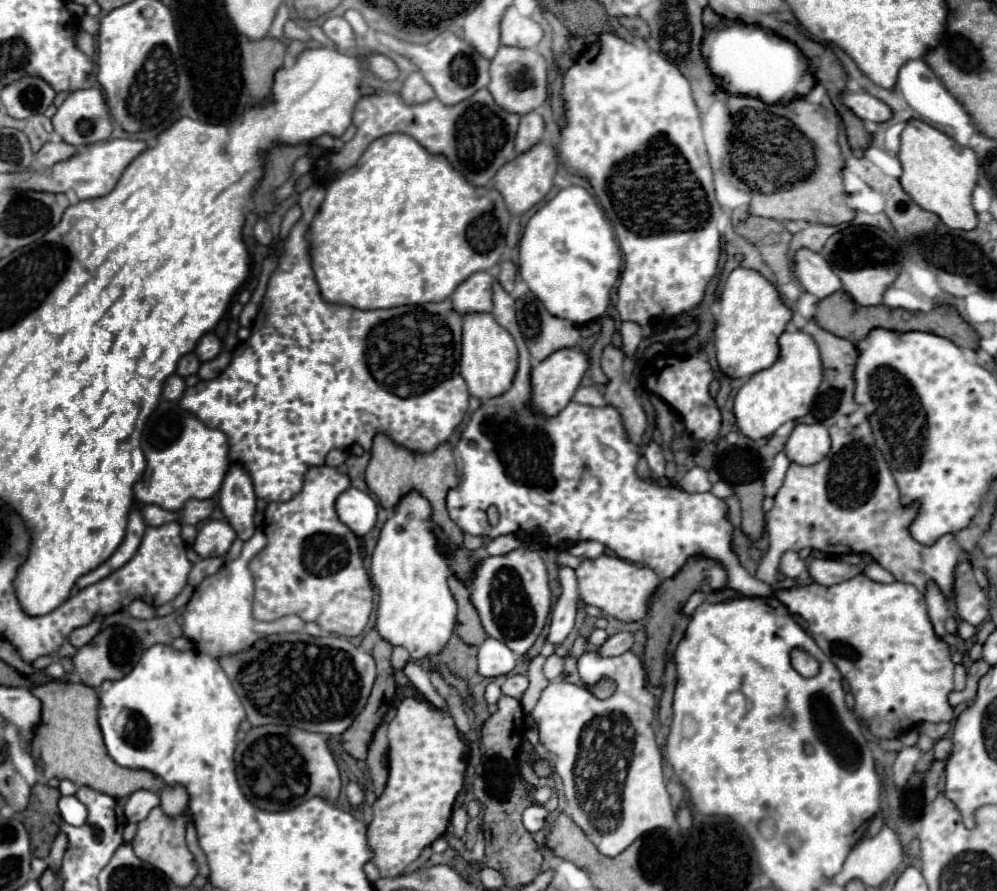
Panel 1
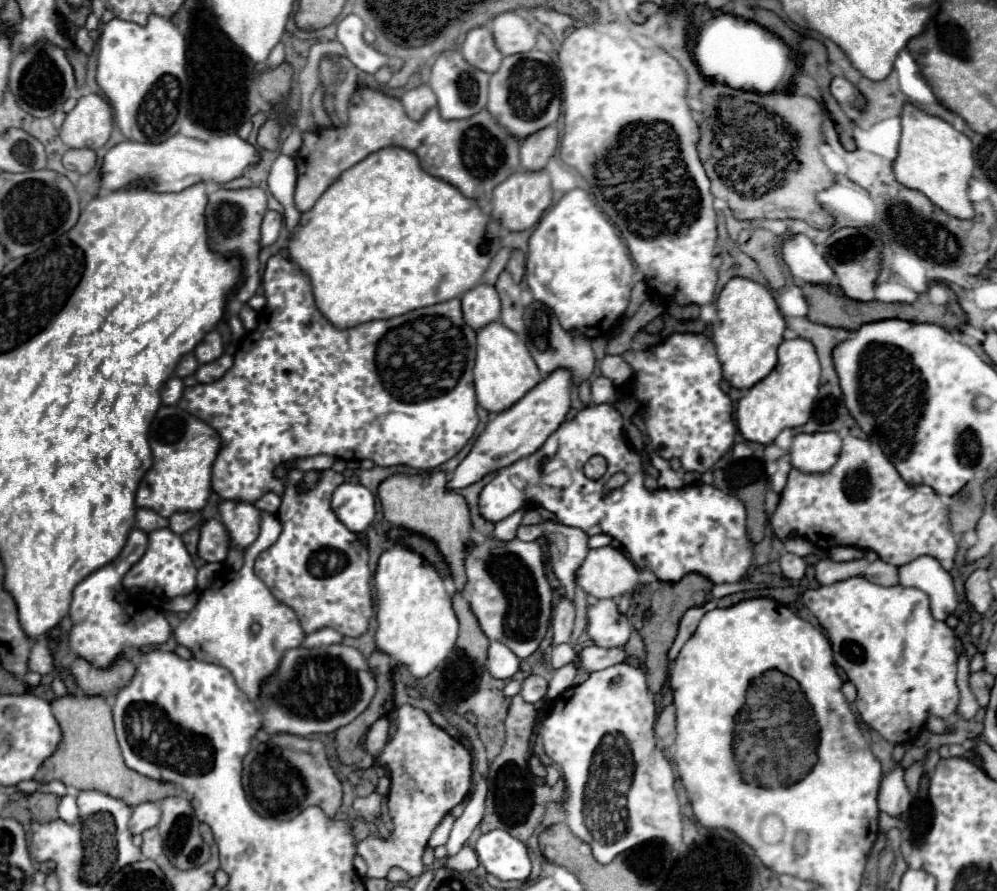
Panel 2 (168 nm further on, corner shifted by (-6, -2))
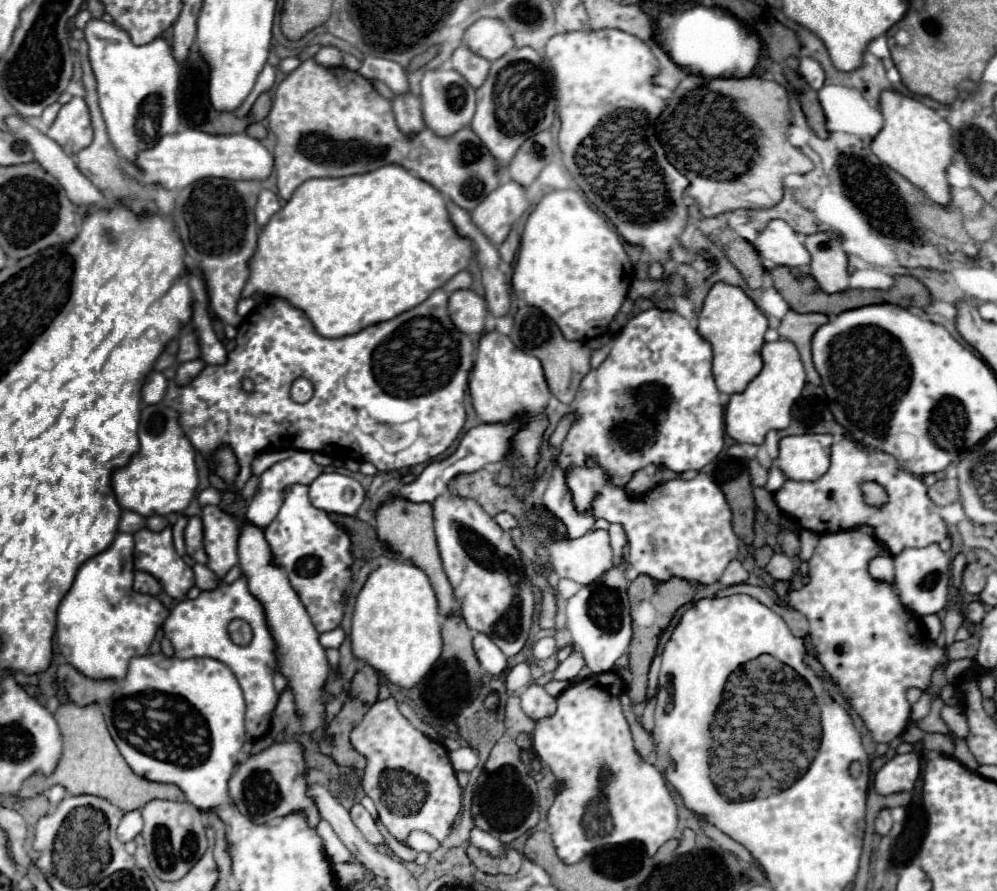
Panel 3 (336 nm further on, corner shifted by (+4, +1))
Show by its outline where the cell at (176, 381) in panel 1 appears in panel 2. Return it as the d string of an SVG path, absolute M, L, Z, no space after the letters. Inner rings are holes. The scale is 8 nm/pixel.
M171 376L165 382L163 390L161 390L161 400L163 400L163 404L177 404L177 400L181 398L181 394L183 394L183 382L181 382L181 378Z

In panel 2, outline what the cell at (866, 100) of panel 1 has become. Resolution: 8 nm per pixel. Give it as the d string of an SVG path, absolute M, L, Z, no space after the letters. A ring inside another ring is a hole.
M833 76L829 88L831 88L831 94L835 96L835 100L839 104L849 104L851 108L861 108L865 104L863 96L857 92L857 88L841 76Z

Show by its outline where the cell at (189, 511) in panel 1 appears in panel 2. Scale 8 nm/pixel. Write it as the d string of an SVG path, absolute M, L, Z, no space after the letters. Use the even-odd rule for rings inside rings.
M177 512L169 518L169 528L175 534L183 534L189 528L195 528L201 522L201 514L199 512Z

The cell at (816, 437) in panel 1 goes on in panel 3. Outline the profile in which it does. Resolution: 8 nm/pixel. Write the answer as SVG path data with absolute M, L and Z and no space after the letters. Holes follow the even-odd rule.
M791 435L779 443L777 465L787 479L815 481L829 469L831 435Z

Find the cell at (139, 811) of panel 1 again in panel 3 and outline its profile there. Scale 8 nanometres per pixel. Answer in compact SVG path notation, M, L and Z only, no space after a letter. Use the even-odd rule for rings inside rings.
M135 809L135 811L129 811L123 815L119 827L117 827L117 837L119 841L127 843L131 839L135 839L135 835L139 835L143 829L143 817L141 817L141 811Z

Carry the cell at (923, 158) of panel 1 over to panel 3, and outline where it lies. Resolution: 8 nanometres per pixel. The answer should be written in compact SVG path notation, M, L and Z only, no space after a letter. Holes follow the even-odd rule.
M897 91L881 93L881 113L885 117L885 127L871 143L873 153L901 177L923 189L933 203L943 207L949 205L951 189L947 183L947 167L953 163L955 155L949 123L921 101L903 97Z

